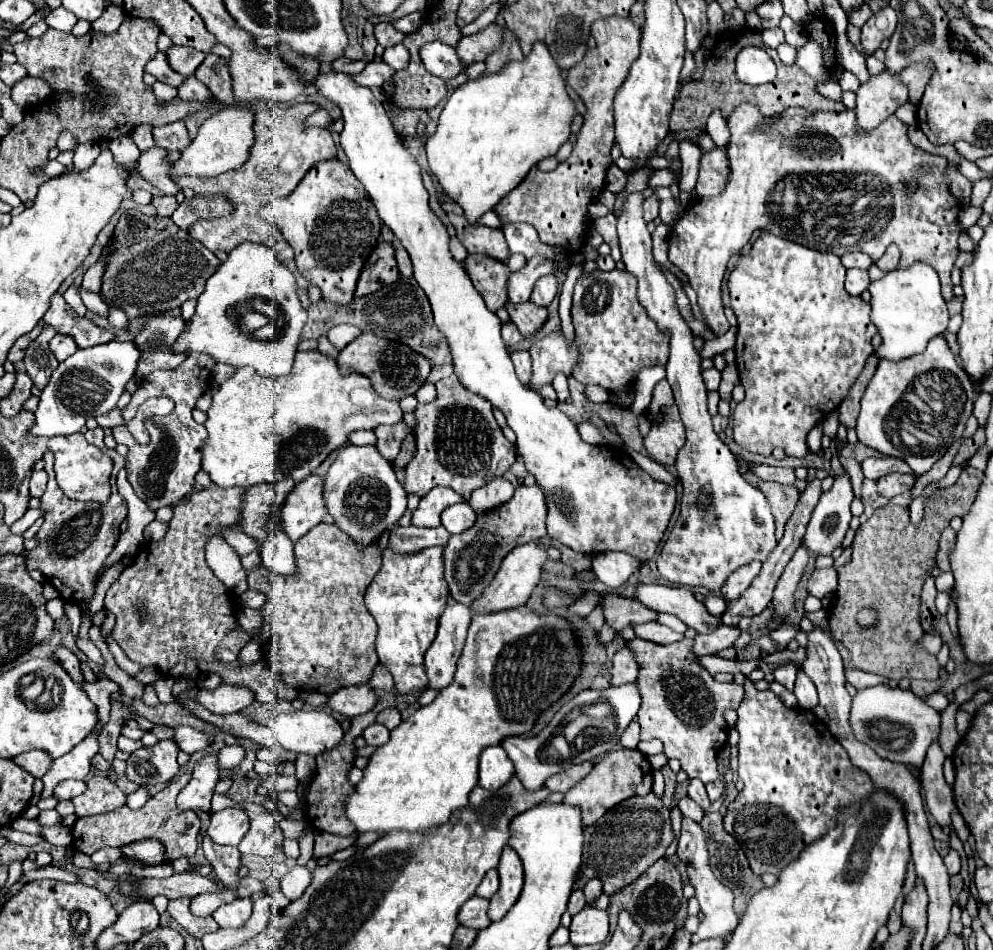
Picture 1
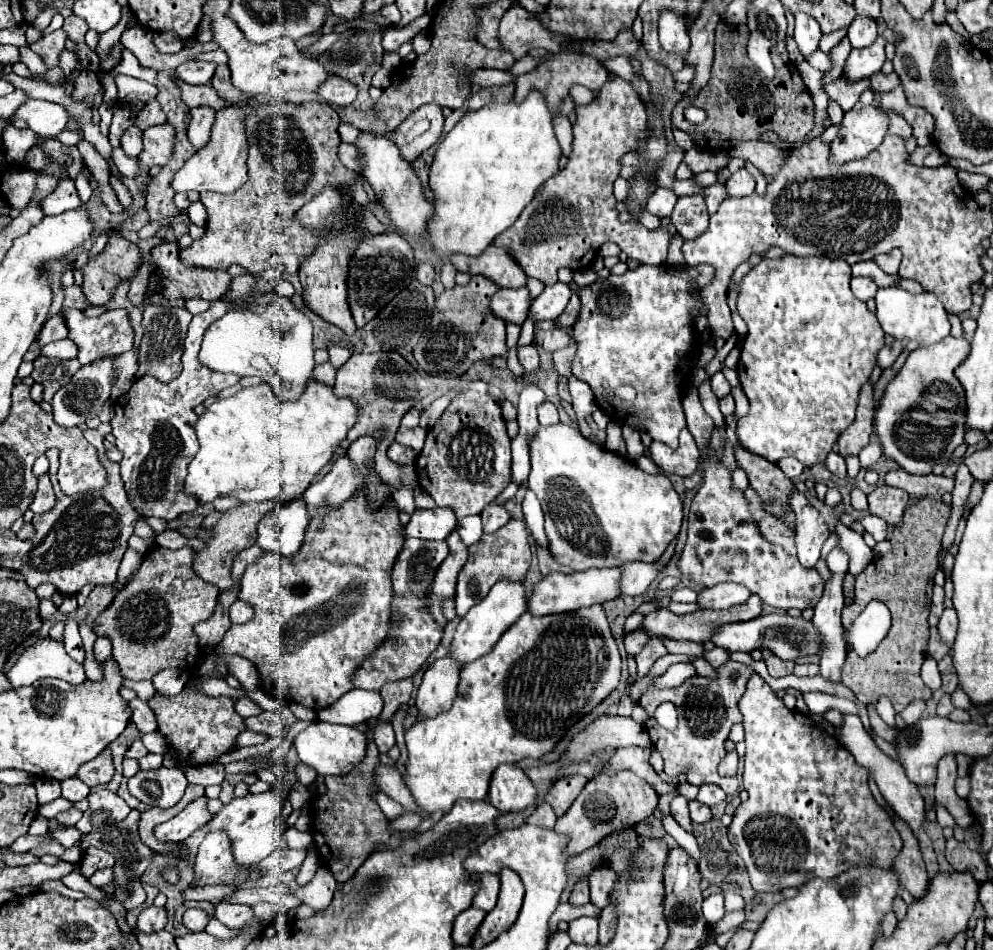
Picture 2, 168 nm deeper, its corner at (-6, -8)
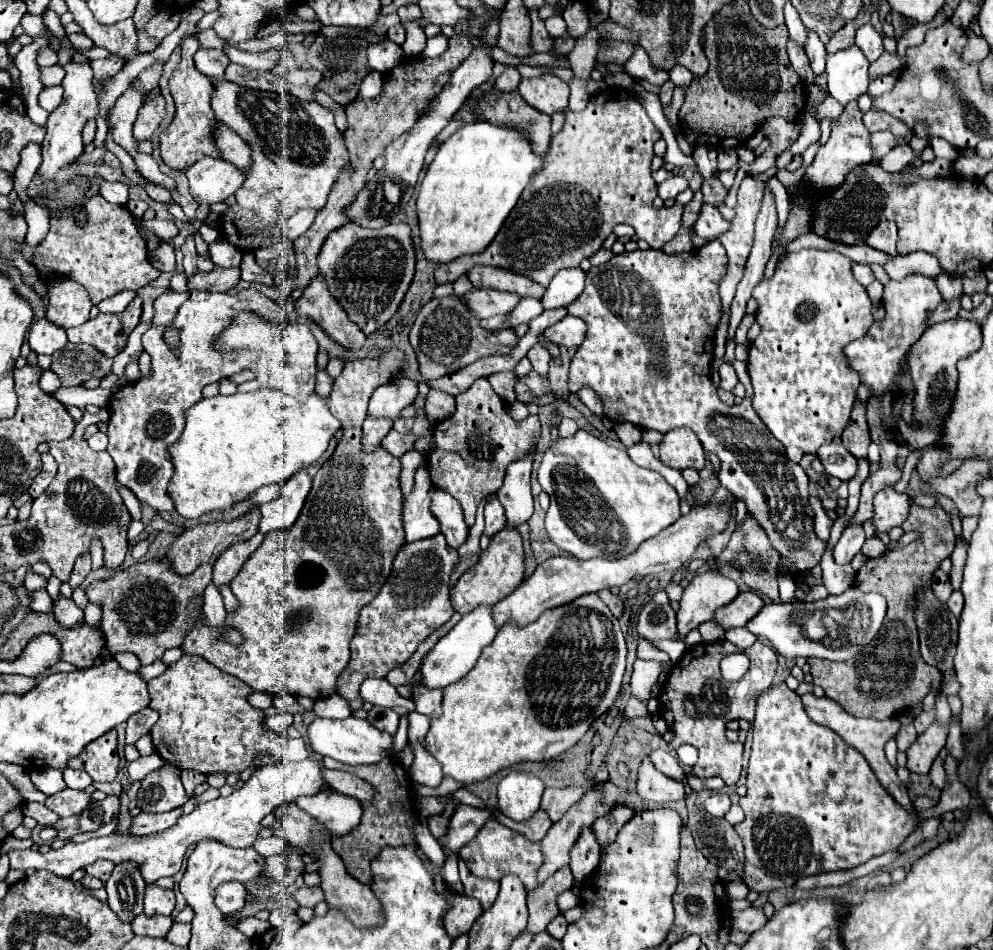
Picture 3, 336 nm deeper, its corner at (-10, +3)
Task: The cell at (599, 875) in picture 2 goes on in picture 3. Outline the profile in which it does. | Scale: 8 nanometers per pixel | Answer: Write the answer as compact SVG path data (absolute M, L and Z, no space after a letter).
M621 804L621 806L613 808L613 812L607 812L605 816L597 818L595 824L593 824L593 830L597 832L599 844L609 844L609 842L617 836L619 828L621 828L631 816L633 816L633 810L631 810L629 806L623 806L623 804Z

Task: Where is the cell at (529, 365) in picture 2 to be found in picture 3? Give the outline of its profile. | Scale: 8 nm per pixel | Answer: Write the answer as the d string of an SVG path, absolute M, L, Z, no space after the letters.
M535 344L535 346L527 352L527 358L529 358L535 374L539 374L541 378L547 378L547 376L549 376L549 360L551 360L551 354L547 352L545 346Z

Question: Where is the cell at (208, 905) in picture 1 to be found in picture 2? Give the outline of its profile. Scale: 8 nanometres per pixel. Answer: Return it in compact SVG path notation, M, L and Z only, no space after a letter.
M187 909L183 915L183 925L191 931L203 931L209 923L209 913L203 909Z

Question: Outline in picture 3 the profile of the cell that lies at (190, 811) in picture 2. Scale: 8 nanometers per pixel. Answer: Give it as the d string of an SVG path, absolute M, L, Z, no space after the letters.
M181 808L165 812L165 814L139 814L139 816L133 816L131 826L129 826L129 834L147 836L147 834L163 832L169 826L173 826L179 816L181 816Z

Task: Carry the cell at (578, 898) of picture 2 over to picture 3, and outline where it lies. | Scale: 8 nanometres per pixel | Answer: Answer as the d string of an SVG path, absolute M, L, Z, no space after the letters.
M585 828L585 832L581 832L577 844L571 848L569 858L571 858L569 868L577 882L583 882L597 868L601 856L599 856L599 844L593 828Z

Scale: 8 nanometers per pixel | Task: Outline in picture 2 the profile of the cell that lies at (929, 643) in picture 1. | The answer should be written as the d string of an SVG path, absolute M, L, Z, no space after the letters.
M945 609L943 617L937 623L937 629L939 629L941 641L951 647L955 641L955 631L957 631L957 613L953 609Z

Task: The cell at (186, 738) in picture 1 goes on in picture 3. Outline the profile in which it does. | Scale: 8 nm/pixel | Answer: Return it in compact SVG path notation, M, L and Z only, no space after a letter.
M279 712L279 714L271 716L271 718L267 718L265 724L267 724L267 728L271 728L273 732L285 734L285 732L291 728L291 724L293 724L293 716L287 714L287 712Z

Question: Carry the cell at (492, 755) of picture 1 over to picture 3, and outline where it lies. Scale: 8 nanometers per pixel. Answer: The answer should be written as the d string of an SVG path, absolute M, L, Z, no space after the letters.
M511 772L499 782L499 810L515 822L529 820L541 802L545 786L539 778L525 772Z

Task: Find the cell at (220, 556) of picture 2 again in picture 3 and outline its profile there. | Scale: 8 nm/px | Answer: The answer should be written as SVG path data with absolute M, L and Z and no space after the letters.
M259 508L251 510L249 514L233 520L233 522L209 522L209 524L199 524L191 530L185 530L181 536L177 536L173 540L173 544L169 546L169 550L165 552L165 558L171 562L171 568L181 574L187 576L191 574L197 566L201 564L215 564L215 560L227 550L227 546L235 544L235 542L243 542L249 540L259 526Z

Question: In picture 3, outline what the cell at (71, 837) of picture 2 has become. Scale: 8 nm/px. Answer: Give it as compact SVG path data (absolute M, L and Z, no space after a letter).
M25 802L23 816L35 818L41 826L53 826L53 824L57 822L57 818L59 818L55 812L51 812L49 808L45 808L45 806L39 804L39 802Z

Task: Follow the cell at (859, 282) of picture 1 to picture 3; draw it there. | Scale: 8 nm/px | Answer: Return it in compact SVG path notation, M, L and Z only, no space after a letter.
M853 264L853 276L863 286L869 286L875 280L875 276L873 276L873 272L871 272L871 268L867 264Z

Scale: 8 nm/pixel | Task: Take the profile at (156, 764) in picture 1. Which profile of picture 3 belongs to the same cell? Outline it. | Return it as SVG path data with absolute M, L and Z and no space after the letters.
M165 764L161 770L147 774L141 780L141 790L137 794L137 808L149 814L161 814L175 808L181 808L189 800L179 770L171 764Z

